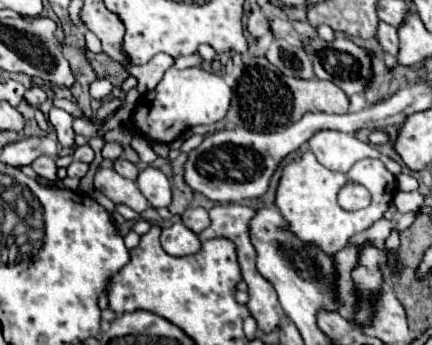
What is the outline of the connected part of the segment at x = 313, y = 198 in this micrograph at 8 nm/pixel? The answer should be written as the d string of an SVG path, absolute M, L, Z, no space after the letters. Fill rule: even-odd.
M305 151L301 157L285 165L279 187L277 187L275 205L285 217L289 231L295 237L303 239L305 243L315 243L319 249L327 251L327 255L333 255L347 245L347 239L351 235L369 229L375 221L383 217L395 191L397 191L395 175L389 171L389 189L387 189L387 167L379 159L361 159L349 169L349 173L337 173L337 171L329 171L327 167L323 167L311 151ZM347 181L361 183L363 187L371 191L373 201L367 209L345 211L339 207L337 193Z

